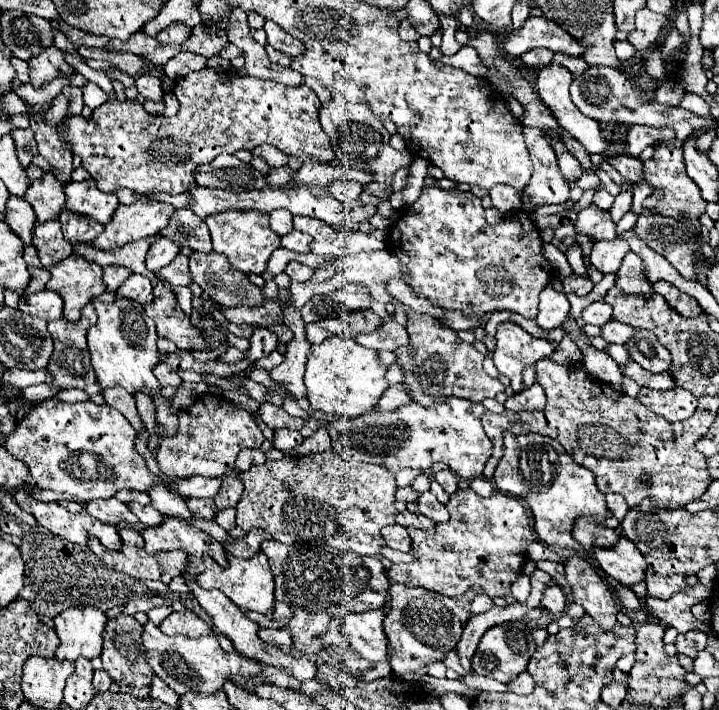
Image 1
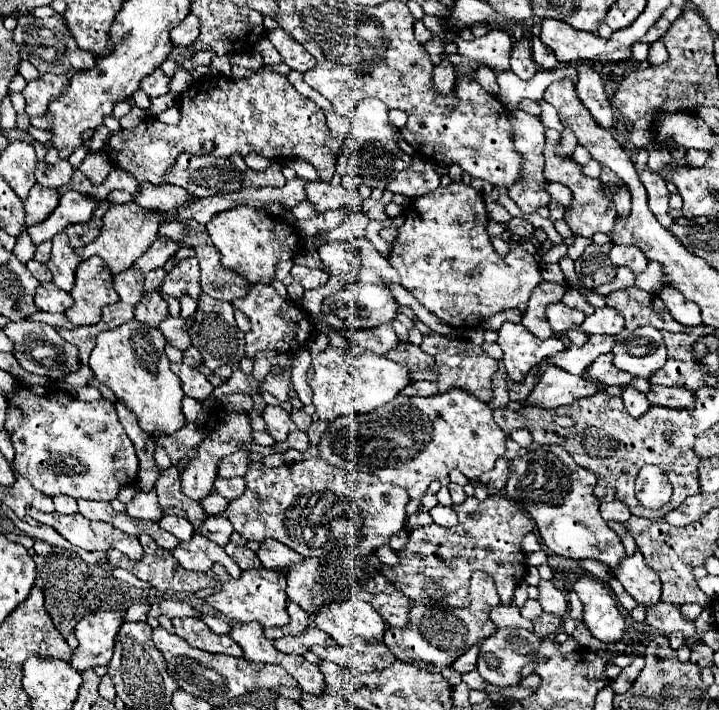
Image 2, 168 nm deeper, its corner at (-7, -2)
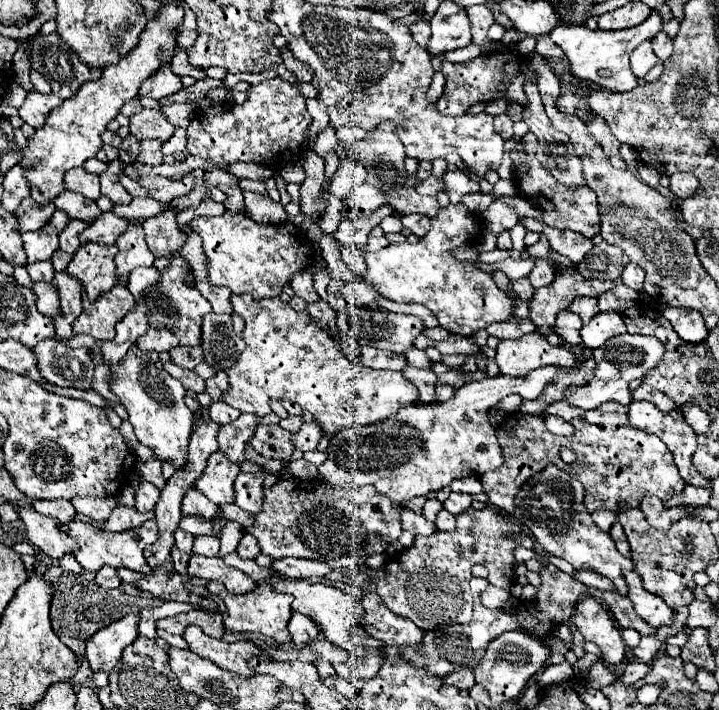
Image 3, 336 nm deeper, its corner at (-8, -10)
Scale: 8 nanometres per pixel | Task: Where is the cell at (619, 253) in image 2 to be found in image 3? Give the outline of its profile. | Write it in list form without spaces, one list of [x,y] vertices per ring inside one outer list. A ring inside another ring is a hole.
[[[627,264],[627,268],[623,270],[623,284],[625,286],[629,286],[629,288],[633,288],[633,290],[641,290],[643,288],[643,278],[645,278],[645,272],[643,272],[643,268],[641,266],[637,266],[637,264]]]

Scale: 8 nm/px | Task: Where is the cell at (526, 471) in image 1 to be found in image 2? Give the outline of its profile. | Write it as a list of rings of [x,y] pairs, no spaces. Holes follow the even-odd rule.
[[[538,446],[526,456],[510,462],[510,478],[506,494],[516,500],[536,522],[542,544],[554,554],[586,560],[594,558],[616,570],[626,556],[618,534],[600,516],[600,500],[594,496],[596,476],[578,466],[560,446]]]

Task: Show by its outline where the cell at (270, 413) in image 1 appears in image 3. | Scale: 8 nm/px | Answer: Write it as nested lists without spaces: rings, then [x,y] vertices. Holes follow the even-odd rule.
[[[257,426],[251,438],[253,450],[269,460],[289,460],[293,454],[291,432],[283,430],[281,426]]]

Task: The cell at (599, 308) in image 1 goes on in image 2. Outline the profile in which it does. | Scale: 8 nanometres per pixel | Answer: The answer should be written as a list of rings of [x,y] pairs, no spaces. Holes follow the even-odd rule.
[[[608,306],[604,308],[596,308],[592,316],[586,316],[586,320],[582,322],[580,330],[584,334],[620,334],[624,328],[624,318],[620,318],[620,314]]]

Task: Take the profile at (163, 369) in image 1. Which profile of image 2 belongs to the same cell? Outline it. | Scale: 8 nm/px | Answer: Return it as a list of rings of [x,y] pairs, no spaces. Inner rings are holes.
[[[172,364],[170,366],[172,372],[180,378],[182,390],[186,396],[192,396],[196,400],[204,400],[212,394],[212,384],[208,382],[208,378],[204,374],[200,374],[198,370],[186,366],[186,364]]]

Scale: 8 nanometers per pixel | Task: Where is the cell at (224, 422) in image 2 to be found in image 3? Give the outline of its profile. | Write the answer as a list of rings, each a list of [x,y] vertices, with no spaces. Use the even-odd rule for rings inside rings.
[[[189,490],[183,498],[183,504],[181,504],[181,514],[183,516],[197,514],[203,520],[213,520],[217,510],[219,508],[213,506],[213,502],[209,502],[209,498],[205,498],[203,494],[197,494],[197,490]]]

